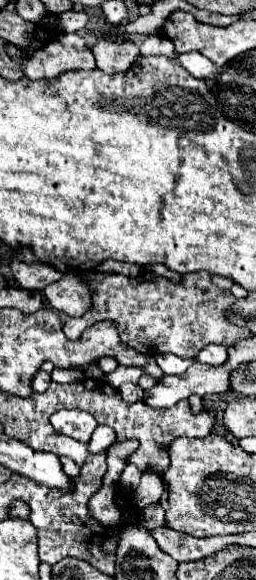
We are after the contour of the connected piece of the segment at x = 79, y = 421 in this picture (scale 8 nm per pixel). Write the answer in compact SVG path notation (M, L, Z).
M58 410L56 414L52 414L50 422L60 434L72 436L80 442L88 442L96 428L96 420L92 418L92 414L80 410Z

